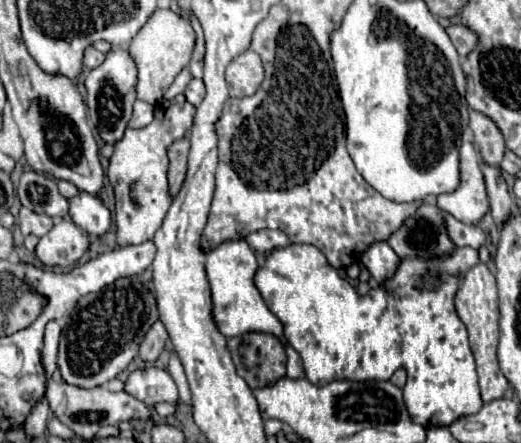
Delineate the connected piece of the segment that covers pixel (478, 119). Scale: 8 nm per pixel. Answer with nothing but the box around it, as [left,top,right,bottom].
[469,110,505,166]

